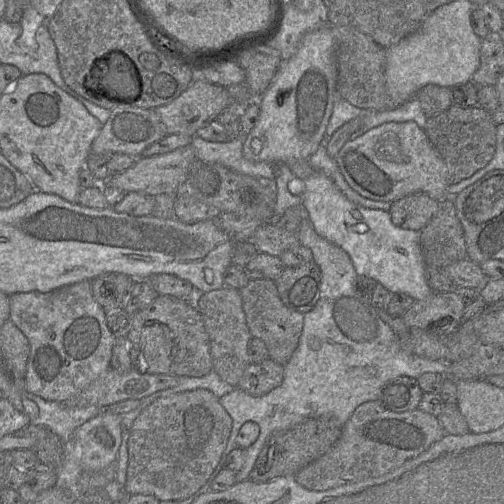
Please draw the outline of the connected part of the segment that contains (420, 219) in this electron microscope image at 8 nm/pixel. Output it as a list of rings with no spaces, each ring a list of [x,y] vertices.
[[[417,192],[392,202],[389,213],[396,226],[421,231],[437,212],[438,203],[428,194]]]

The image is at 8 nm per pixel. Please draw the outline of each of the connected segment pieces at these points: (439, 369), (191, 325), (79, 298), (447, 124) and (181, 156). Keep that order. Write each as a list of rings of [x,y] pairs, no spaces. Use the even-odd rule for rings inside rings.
[[[303,207],[303,218],[297,230],[301,245],[309,248],[315,262],[321,271],[320,296],[316,306],[304,314],[304,325],[298,346],[289,361],[284,365],[284,377],[282,383],[262,396],[252,396],[235,387],[232,392],[219,399],[220,404],[232,419],[232,429],[221,459],[212,472],[207,484],[211,484],[217,474],[225,467],[228,454],[237,447],[236,438],[241,426],[247,422],[255,422],[259,426],[257,440],[244,449],[244,464],[236,473],[236,482],[249,479],[250,473],[267,439],[274,433],[288,430],[309,418],[330,419],[338,427],[343,427],[354,410],[368,401],[378,401],[380,390],[388,382],[398,377],[410,377],[417,379],[425,373],[437,373],[446,378],[449,363],[417,356],[405,351],[398,336],[392,331],[379,316],[378,309],[373,307],[363,298],[356,289],[356,273],[350,256],[336,244],[321,237],[315,231],[313,224],[307,217]]]
[[[159,295],[151,304],[131,316],[131,326],[126,339],[130,346],[132,368],[140,373],[202,377],[212,370],[209,336],[202,316],[186,300]]]
[[[81,281],[51,292],[38,291],[15,293],[9,296],[9,319],[25,335],[30,352],[24,378],[26,391],[47,401],[64,402],[84,390],[104,371],[110,368],[116,338],[110,331],[106,312],[95,300],[91,282]]]
[[[451,105],[447,110],[427,117],[424,131],[447,167],[449,185],[471,177],[485,167],[493,158],[496,149],[496,125],[491,113],[476,105],[461,107]]]
[[[191,144],[165,154],[138,157],[131,168],[119,174],[113,174],[107,180],[107,184],[125,193],[140,192],[153,197],[160,194],[175,195],[178,186],[185,181],[195,159],[197,159],[195,150]]]

